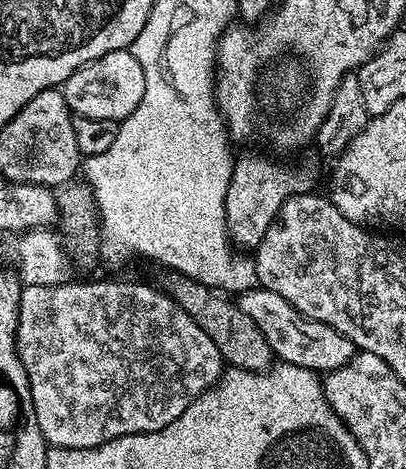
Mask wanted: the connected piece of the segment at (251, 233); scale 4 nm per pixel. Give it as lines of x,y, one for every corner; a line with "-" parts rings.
237,157
232,163
230,184
226,188
226,228
233,247
244,252
255,251
282,204
296,194
309,193
315,182
310,171
299,170
296,166
279,166
268,158

